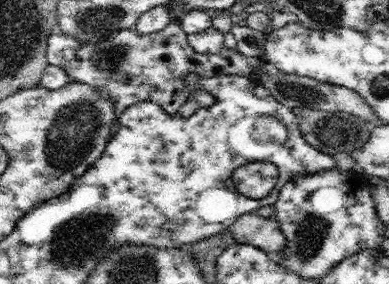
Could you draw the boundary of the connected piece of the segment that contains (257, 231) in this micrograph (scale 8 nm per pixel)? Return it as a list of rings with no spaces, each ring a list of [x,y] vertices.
[[[254,212],[245,213],[227,229],[238,243],[262,249],[275,262],[280,261],[287,245],[286,236],[275,215],[265,218]]]

